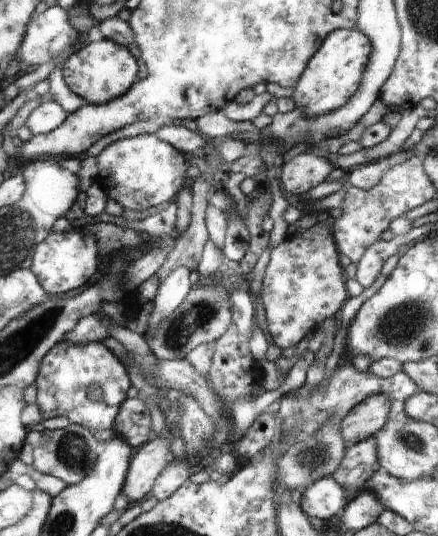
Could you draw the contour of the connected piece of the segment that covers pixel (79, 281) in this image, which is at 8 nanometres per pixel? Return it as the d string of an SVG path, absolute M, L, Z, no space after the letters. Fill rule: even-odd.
M81 227L78 231L73 229L72 232L66 233L58 233L52 229L48 237L34 248L30 269L48 295L64 294L86 285L92 279L92 275L99 268L98 254L95 237L88 231L82 231Z

